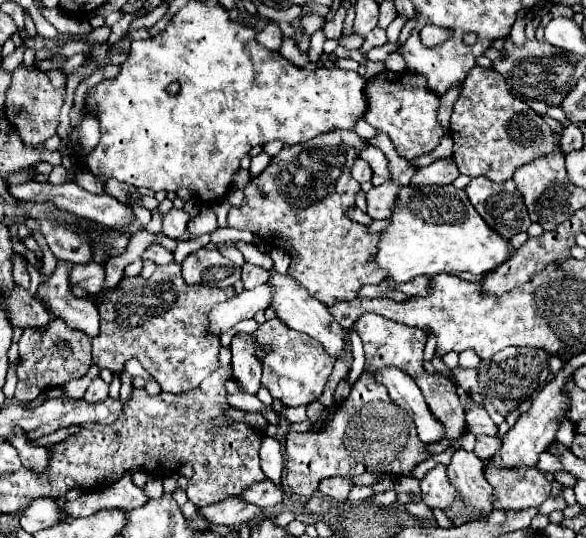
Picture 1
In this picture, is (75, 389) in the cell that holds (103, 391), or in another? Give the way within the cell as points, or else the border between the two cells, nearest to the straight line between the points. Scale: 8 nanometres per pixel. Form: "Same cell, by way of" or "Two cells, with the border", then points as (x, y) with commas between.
Two cells, with the border (83, 399), (83, 396), (85, 396), (85, 392), (87, 392), (89, 386), (91, 386), (91, 382), (93, 382), (95, 378), (99, 377)

